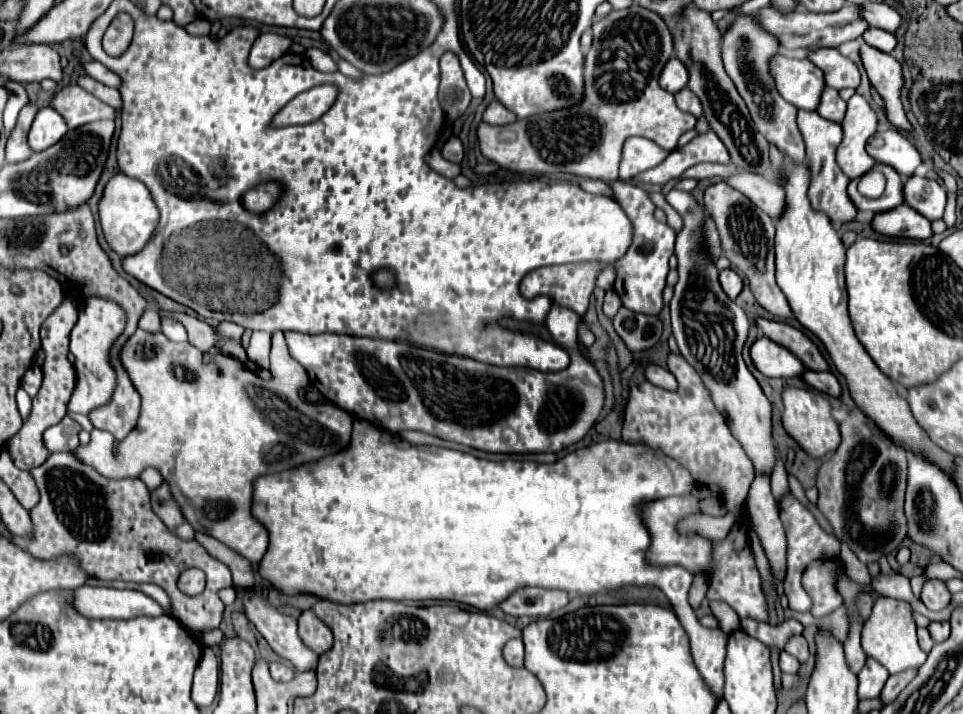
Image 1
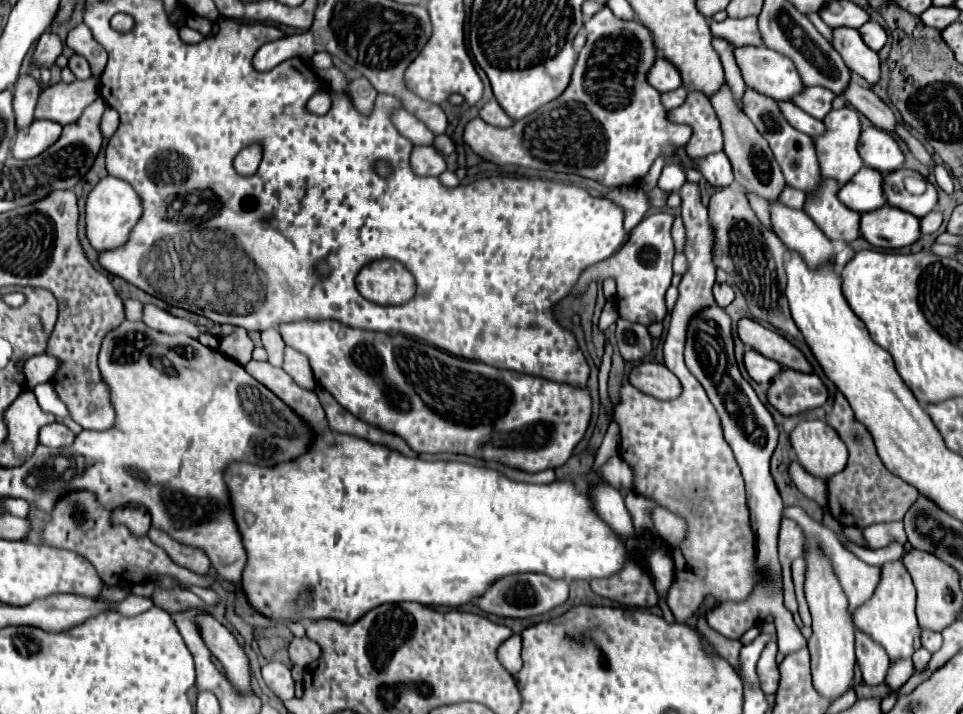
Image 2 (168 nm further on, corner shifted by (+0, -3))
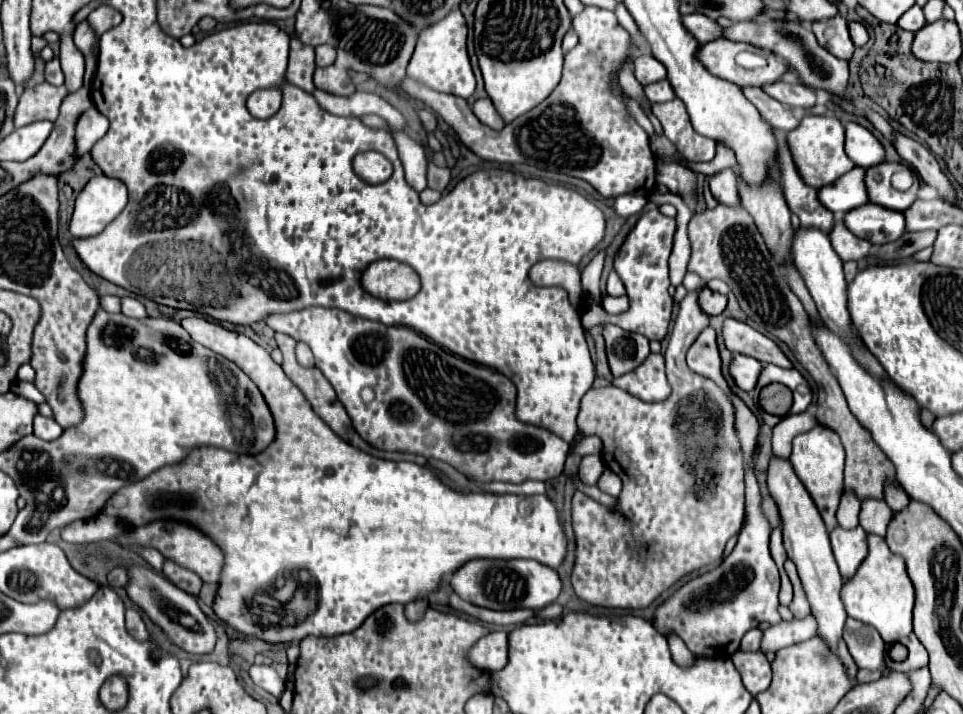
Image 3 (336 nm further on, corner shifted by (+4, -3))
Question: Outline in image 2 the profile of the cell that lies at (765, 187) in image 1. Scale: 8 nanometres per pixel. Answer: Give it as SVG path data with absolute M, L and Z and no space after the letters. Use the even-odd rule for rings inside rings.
M776 199L776 203L770 203L770 221L782 243L788 249L798 251L810 267L822 265L826 259L834 259L832 241L804 211L790 209Z

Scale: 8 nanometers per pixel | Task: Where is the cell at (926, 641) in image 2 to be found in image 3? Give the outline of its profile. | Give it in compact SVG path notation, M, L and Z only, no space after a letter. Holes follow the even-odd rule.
M914 633L908 635L908 637L904 637L902 643L904 643L904 645L908 647L908 651L910 651L908 659L902 661L902 663L894 663L892 659L888 659L888 661L886 661L886 667L888 667L888 669L908 673L908 671L914 671L916 667L926 667L926 665L928 665L928 651L926 651L924 645L916 639Z

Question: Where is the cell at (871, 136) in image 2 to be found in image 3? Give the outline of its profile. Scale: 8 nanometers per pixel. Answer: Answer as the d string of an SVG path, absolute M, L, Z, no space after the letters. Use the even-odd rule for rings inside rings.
M850 121L844 125L844 129L846 129L846 155L854 161L854 165L868 169L884 161L884 147L866 127Z

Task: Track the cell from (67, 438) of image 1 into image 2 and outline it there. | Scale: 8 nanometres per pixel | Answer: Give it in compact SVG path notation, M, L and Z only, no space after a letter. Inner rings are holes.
M62 423L44 425L40 429L40 443L44 443L46 447L68 447L74 443L74 439L76 435Z

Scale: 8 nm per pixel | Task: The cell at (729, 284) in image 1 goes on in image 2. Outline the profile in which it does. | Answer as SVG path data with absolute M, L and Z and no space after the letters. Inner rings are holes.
M716 283L714 285L714 299L720 303L720 307L728 307L734 301L734 291L728 283Z

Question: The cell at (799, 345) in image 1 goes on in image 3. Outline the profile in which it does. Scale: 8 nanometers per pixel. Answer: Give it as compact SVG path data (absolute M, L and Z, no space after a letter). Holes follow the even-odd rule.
M726 319L722 325L722 337L724 345L732 353L742 353L748 357L758 359L760 363L772 363L778 367L792 367L792 363L786 359L786 355L780 351L780 347L768 339L766 335L758 333L750 325L736 321L736 319Z

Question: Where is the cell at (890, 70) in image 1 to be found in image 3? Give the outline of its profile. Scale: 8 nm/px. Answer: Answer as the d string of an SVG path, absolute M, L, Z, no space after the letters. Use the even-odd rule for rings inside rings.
M840 15L812 23L812 31L814 31L818 43L824 45L832 55L842 57L846 61L852 57L854 45L848 35L848 23Z

